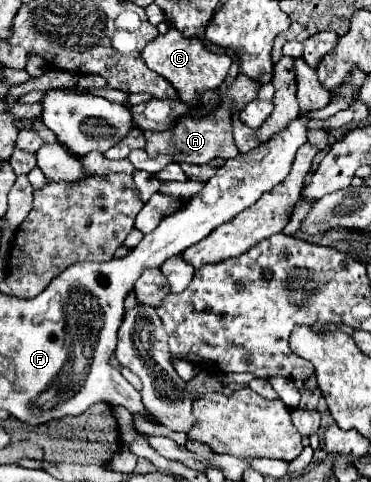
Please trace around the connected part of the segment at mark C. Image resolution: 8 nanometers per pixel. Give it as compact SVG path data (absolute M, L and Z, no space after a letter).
M168 29L168 33L158 35L154 41L150 41L142 51L142 59L148 69L152 69L154 73L170 81L170 85L174 85L180 101L186 101L192 105L194 101L198 101L198 91L214 89L222 85L232 65L232 59L228 55L212 53L210 49L204 47L202 41L184 37L182 33L178 33L178 29Z

